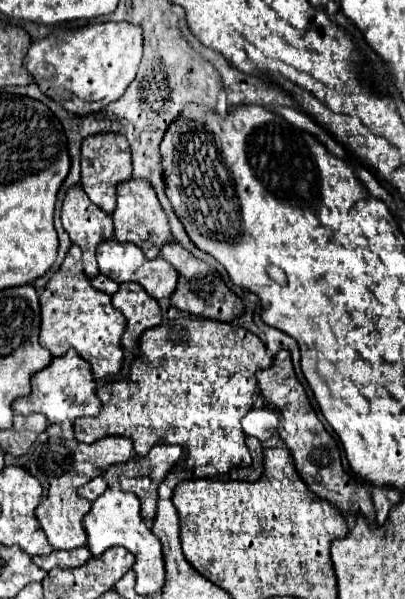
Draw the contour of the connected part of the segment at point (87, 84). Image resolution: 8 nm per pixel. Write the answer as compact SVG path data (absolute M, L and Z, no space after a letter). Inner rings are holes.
M100 22L90 24L74 32L50 34L38 42L32 42L24 68L32 74L40 90L62 104L64 110L86 116L102 110L110 102L118 100L126 92L128 84L138 72L142 58L142 28L130 22Z

